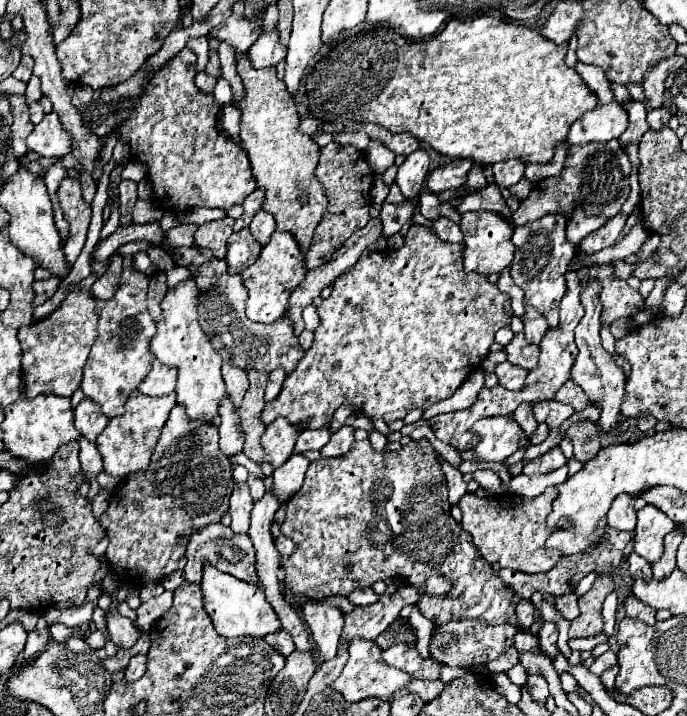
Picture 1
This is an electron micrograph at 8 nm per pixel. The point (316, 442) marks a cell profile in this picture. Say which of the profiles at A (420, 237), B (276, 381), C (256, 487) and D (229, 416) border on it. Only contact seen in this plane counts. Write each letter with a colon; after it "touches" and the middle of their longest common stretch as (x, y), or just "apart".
A: touches (313, 428)
B: apart
C: apart
D: apart

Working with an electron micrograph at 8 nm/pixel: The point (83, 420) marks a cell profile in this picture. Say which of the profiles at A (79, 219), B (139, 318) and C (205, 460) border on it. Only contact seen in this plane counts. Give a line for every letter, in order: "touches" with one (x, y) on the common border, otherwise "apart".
A: apart
B: touches (99, 405)
C: apart

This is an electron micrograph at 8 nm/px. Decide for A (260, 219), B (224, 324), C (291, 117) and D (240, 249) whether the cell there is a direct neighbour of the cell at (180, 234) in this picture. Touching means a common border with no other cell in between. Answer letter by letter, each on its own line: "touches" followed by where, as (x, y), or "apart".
A: apart
B: touches (182, 247)
C: apart
D: apart

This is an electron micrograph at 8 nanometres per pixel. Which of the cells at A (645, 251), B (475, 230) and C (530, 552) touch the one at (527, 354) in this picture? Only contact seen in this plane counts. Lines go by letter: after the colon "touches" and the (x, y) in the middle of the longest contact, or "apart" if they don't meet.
A: apart
B: apart
C: apart

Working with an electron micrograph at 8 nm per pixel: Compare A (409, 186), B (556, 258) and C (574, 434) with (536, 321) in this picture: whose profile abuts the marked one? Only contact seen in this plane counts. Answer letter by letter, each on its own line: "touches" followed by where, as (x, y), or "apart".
A: apart
B: touches (539, 313)
C: apart

